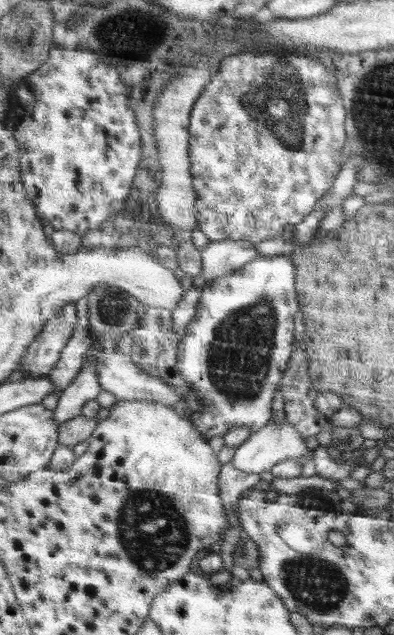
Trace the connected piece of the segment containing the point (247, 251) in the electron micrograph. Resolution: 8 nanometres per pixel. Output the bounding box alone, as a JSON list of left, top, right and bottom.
[199,241,256,284]

